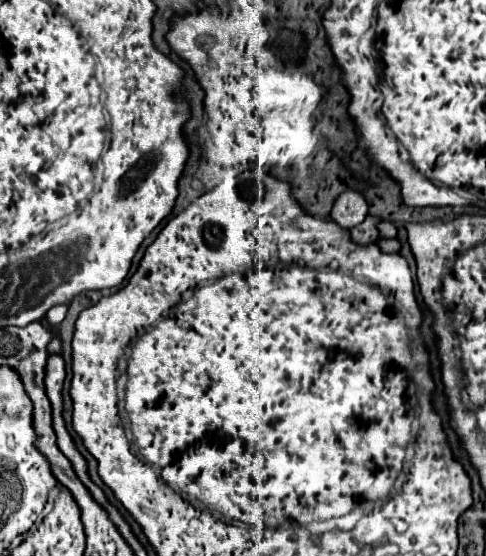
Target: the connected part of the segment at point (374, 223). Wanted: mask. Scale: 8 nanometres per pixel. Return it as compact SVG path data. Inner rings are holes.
M368 215L360 225L352 227L350 229L350 237L354 243L362 243L362 245L368 245L368 243L376 243L380 239L380 231L378 231L378 225L382 223L384 219L382 217L374 217L374 215Z

